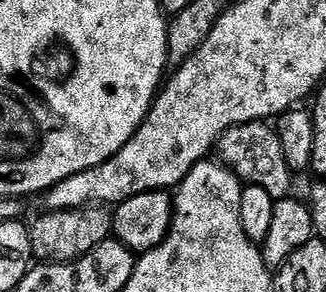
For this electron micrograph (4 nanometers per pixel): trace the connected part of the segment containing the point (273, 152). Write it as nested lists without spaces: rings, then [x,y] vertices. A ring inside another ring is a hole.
[[[268,121],[227,128],[227,132],[223,132],[223,136],[217,139],[215,154],[221,165],[237,175],[245,186],[267,188],[274,200],[290,197],[294,193],[295,172],[287,164],[287,156],[283,156],[283,144],[279,144],[276,129]]]

